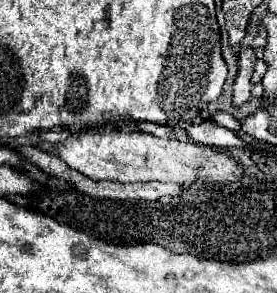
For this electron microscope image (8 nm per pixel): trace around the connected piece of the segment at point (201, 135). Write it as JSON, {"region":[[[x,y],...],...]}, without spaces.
{"region":[[[202,121],[202,123],[186,123],[186,135],[192,143],[204,145],[204,147],[216,147],[216,149],[226,149],[226,147],[246,147],[246,143],[232,133],[230,129],[214,123],[214,121]]]}

